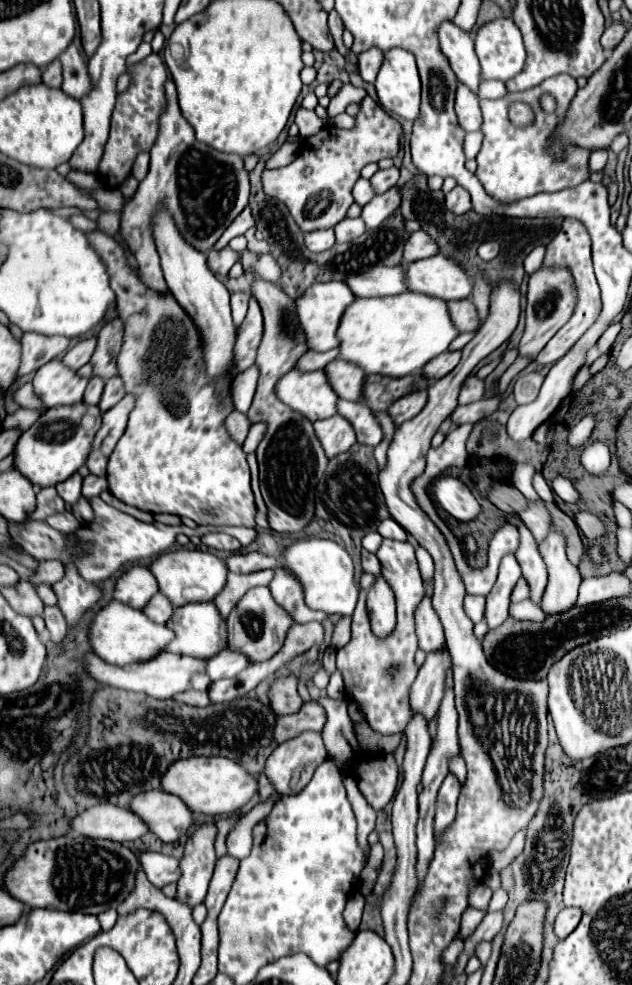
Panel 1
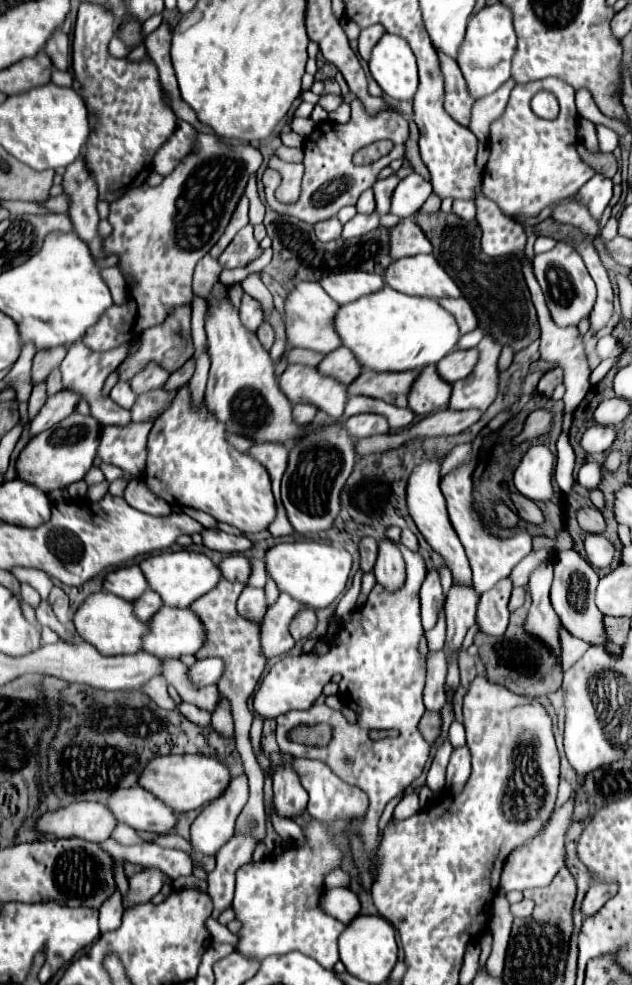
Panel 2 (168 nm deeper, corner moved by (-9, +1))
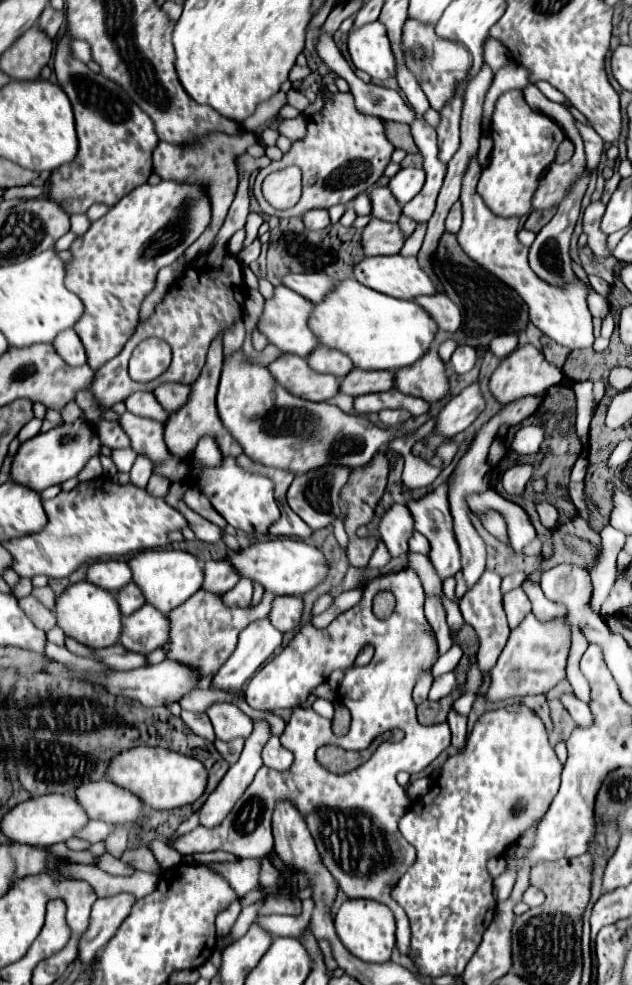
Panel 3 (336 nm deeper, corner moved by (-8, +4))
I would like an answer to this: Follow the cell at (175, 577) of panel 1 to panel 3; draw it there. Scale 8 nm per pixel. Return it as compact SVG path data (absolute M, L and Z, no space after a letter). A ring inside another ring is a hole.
M176 549L140 551L128 561L128 565L134 573L134 583L144 591L146 601L162 613L176 609L180 603L192 597L204 583L204 569L200 567L198 559L186 551L176 551Z

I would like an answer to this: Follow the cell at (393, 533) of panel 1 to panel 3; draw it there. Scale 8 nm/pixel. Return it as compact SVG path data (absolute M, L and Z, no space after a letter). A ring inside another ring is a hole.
M414 531L412 537L410 537L410 551L428 555L428 551L430 551L430 543L428 543L428 539L424 539L424 535L420 535L420 533Z

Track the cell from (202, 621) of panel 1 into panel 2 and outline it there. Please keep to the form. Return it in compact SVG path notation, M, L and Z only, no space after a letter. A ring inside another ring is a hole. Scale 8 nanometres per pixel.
M163 606L151 620L149 632L143 638L143 650L159 658L179 658L183 654L195 654L205 642L205 632L201 630L201 620L189 608L169 608Z

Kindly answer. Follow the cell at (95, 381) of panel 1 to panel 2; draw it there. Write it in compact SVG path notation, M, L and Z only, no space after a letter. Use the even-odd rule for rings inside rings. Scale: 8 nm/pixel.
M117 382L115 388L111 390L111 400L117 402L121 408L131 410L133 404L137 402L137 394L131 390L131 386L127 382Z

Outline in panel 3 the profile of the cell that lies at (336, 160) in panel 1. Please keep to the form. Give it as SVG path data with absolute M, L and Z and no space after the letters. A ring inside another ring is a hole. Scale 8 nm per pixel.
M338 91L334 93L334 103L326 101L324 111L308 119L306 137L296 141L280 161L272 161L268 167L260 169L254 183L254 197L258 199L262 213L274 217L300 217L310 209L330 209L332 205L348 203L356 195L370 189L382 177L386 165L390 163L392 151L394 147L392 143L388 143L384 121L358 113L352 93ZM288 165L298 165L302 169L304 193L296 207L278 211L272 209L272 205L268 205L268 201L262 197L262 181L270 171L278 171Z

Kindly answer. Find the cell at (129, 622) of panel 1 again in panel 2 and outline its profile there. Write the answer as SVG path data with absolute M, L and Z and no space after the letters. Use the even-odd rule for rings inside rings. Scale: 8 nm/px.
M95 592L75 610L73 624L77 634L91 646L95 646L101 654L117 656L117 654L133 654L141 650L141 638L147 630L147 624L139 622L133 616L133 604L125 602L123 598L117 598L109 592Z

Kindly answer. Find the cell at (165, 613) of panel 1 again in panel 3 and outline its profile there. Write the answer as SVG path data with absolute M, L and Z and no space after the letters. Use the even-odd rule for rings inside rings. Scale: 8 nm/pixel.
M128 583L128 587L120 589L118 603L122 605L124 615L132 615L134 611L138 611L140 607L146 605L146 599L144 599L144 593L140 591L140 587L136 583Z

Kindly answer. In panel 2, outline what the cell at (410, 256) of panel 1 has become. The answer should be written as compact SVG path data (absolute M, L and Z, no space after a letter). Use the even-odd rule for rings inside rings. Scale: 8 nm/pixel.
M401 218L401 222L389 230L389 256L399 260L417 254L431 254L429 240L411 218Z

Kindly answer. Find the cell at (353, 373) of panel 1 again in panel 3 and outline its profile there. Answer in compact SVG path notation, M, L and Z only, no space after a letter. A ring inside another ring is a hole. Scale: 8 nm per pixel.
M316 347L310 357L308 357L308 365L318 371L318 373L330 373L338 379L342 379L344 375L348 375L348 371L354 369L354 365L350 363L348 355L344 355L342 351L330 349L330 347Z

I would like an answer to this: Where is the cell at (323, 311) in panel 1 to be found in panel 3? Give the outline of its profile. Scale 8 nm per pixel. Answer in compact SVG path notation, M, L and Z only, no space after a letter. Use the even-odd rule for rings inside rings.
M278 285L274 289L274 297L268 299L266 305L264 305L264 313L258 321L258 329L268 337L268 341L272 345L280 347L284 353L294 353L294 355L300 355L300 357L308 357L320 345L320 339L316 339L316 335L308 327L312 307L316 307L312 301L304 299L302 295L296 295L296 291L292 291L290 287Z

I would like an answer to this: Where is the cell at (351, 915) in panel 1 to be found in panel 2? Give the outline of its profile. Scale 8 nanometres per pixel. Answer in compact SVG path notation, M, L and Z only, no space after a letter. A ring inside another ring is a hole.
M331 888L323 892L321 898L323 912L335 916L343 924L351 922L359 914L359 900L357 896L347 888Z

